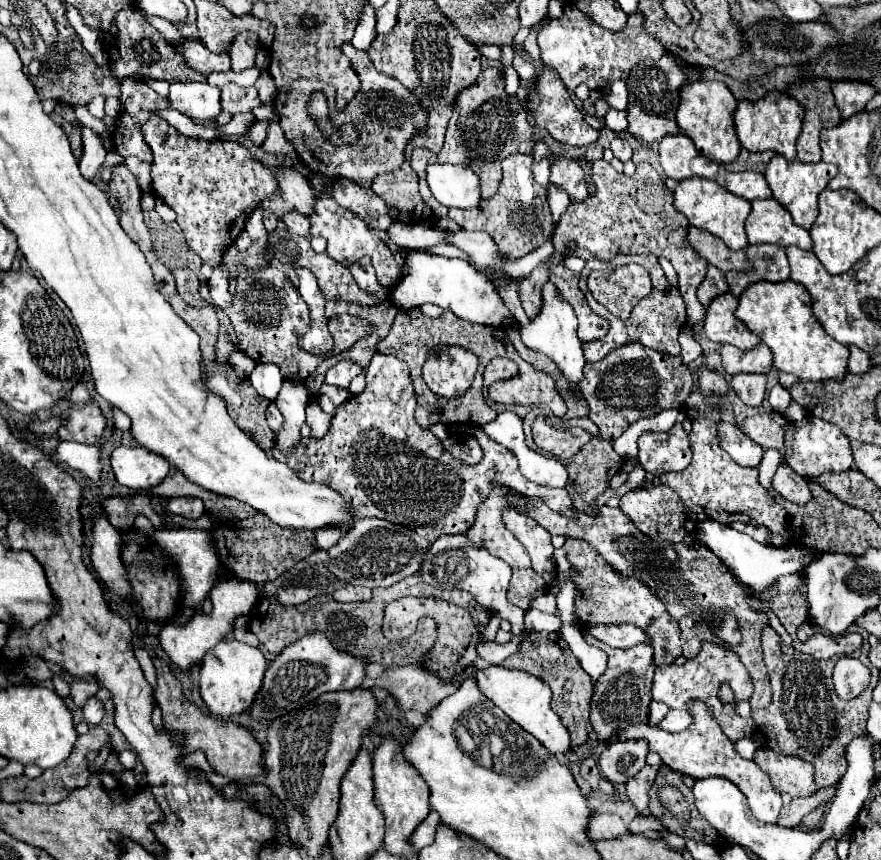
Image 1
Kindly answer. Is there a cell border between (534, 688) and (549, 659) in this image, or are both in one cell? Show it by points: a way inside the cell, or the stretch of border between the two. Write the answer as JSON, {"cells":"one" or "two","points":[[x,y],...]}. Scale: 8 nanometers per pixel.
{"cells":"two","points":[[504,666],[516,670],[525,670],[543,680],[550,687],[552,710],[560,717],[560,720],[563,721],[564,726],[570,733],[572,751]]}

